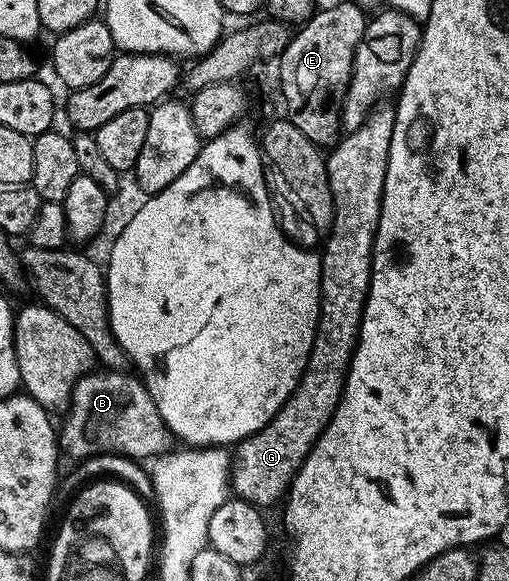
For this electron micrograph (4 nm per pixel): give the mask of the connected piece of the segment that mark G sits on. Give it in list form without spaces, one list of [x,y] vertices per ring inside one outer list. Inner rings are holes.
[[[380,101],[363,124],[346,132],[330,148],[331,155],[329,151],[326,156],[329,189],[333,189],[333,221],[325,235],[327,244],[321,250],[319,324],[307,369],[299,378],[295,392],[271,418],[269,425],[256,435],[242,439],[233,451],[230,490],[260,509],[278,504],[291,490],[295,474],[311,452],[311,446],[319,440],[319,434],[327,428],[343,396],[371,284],[371,250],[381,217],[381,197],[394,124],[395,103]]]

